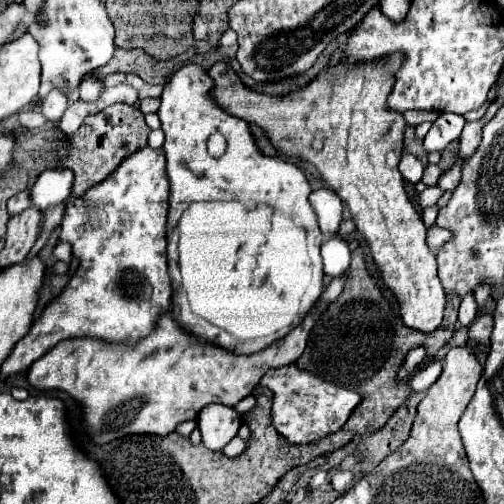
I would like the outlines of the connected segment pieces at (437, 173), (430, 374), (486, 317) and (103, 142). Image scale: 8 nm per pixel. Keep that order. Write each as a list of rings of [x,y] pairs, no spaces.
[[[430,164],[430,166],[424,170],[424,178],[422,178],[422,182],[424,182],[426,186],[436,186],[440,176],[442,176],[442,170],[440,170],[436,164]]]
[[[438,360],[430,362],[426,368],[422,368],[422,370],[410,380],[410,388],[412,388],[414,392],[426,392],[426,390],[438,380],[440,372],[442,372],[442,362],[438,362]]]
[[[482,310],[480,316],[476,318],[476,322],[468,328],[468,340],[476,342],[476,344],[488,344],[492,328],[494,328],[494,316],[492,316],[492,312]]]
[[[114,104],[104,108],[102,112],[86,116],[78,132],[68,136],[70,140],[68,158],[60,164],[62,168],[68,168],[74,172],[72,196],[82,196],[86,190],[106,180],[108,174],[112,174],[124,158],[148,146],[148,134],[150,134],[150,128],[144,122],[144,114],[126,104]]]

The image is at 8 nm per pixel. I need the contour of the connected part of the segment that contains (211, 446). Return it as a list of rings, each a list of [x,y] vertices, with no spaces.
[[[210,404],[206,406],[198,416],[198,428],[202,432],[202,444],[208,450],[222,450],[242,426],[242,416],[222,404]]]

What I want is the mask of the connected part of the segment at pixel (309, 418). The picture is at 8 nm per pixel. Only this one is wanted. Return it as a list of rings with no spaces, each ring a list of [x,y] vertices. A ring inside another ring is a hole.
[[[296,364],[272,368],[262,376],[260,384],[274,392],[272,422],[280,436],[284,436],[290,444],[312,444],[338,432],[346,424],[354,408],[362,402],[362,396],[358,392],[320,380],[312,372],[300,370]]]

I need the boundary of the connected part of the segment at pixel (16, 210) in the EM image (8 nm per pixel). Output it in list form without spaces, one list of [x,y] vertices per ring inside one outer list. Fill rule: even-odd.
[[[20,192],[20,194],[14,194],[14,196],[8,200],[8,212],[10,212],[10,214],[20,214],[22,210],[28,208],[28,200],[30,200],[30,196],[22,196],[22,192]]]

